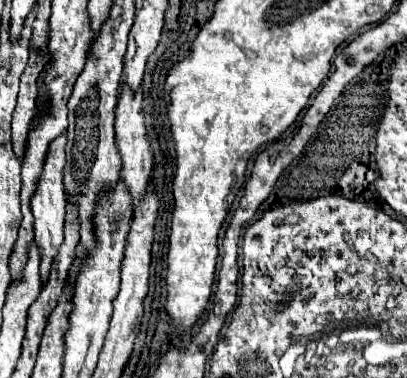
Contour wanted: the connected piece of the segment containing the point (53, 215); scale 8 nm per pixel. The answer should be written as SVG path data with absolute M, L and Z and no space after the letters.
M66 132L50 142L42 172L40 172L38 182L36 182L36 192L30 198L30 208L32 208L32 214L34 214L36 242L38 242L40 250L42 250L40 274L42 274L42 282L44 284L46 284L46 274L50 272L50 264L54 260L54 252L58 252L58 248L62 244L62 236L64 236L64 206L66 206L66 192L64 192L64 184L62 184L64 164L66 164L64 146L66 146Z

